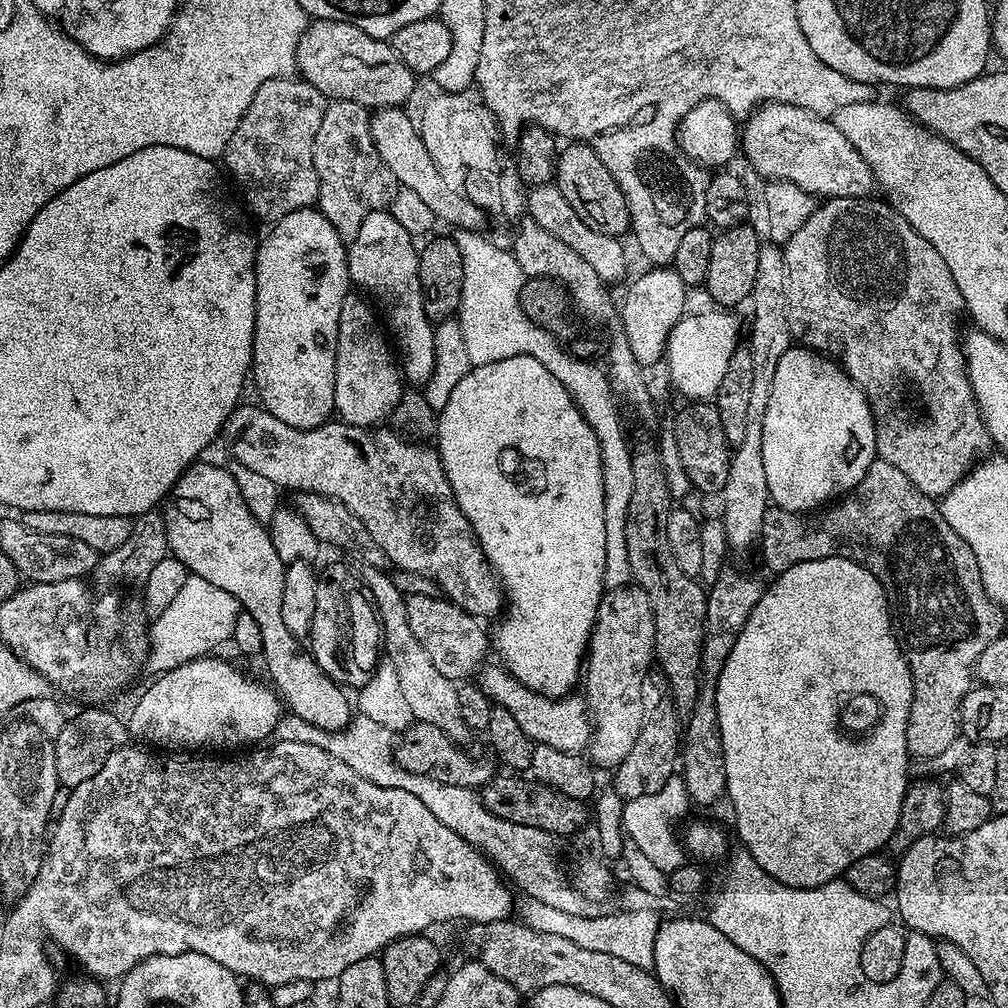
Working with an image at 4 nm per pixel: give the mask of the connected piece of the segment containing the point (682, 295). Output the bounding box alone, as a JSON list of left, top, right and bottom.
[618,266,688,367]

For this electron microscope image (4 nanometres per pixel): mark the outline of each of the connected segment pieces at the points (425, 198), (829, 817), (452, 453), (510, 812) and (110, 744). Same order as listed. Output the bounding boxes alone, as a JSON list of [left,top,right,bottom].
[[371,107,486,230],[716,556,912,888],[434,356,606,696],[478,774,590,838],[54,706,130,789]]

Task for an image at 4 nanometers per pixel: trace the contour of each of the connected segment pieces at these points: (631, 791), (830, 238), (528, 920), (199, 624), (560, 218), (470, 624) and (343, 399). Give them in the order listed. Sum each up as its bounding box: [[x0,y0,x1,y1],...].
[[614,703,682,801],[782,196,990,498],[518,899,662,971],[146,575,242,674],[527,183,628,282],[406,595,490,682],[334,294,406,425]]

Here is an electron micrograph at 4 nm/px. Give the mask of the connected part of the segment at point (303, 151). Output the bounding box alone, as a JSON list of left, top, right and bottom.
[222,78,330,226]

